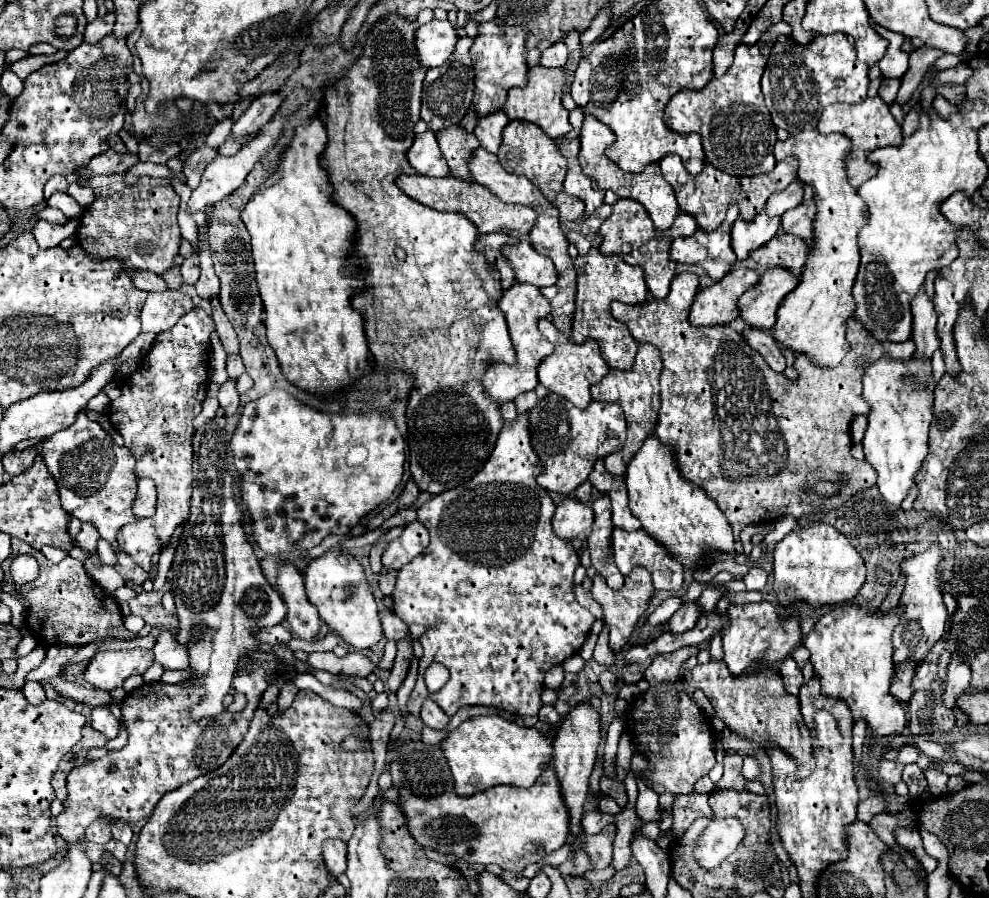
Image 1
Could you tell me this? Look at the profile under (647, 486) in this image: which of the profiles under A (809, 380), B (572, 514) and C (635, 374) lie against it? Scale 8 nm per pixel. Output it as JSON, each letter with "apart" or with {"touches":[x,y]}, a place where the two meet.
{"A":{"touches":[699,487]},"B":"apart","C":{"touches":[634,455]}}

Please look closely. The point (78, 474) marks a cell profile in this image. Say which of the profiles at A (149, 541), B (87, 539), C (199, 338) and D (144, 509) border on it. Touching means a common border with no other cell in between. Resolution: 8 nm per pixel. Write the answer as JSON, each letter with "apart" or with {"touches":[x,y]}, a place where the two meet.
{"A":{"touches":[121,528]},"B":{"touches":[94,526]},"C":{"touches":[134,460]},"D":{"touches":[134,499]}}

